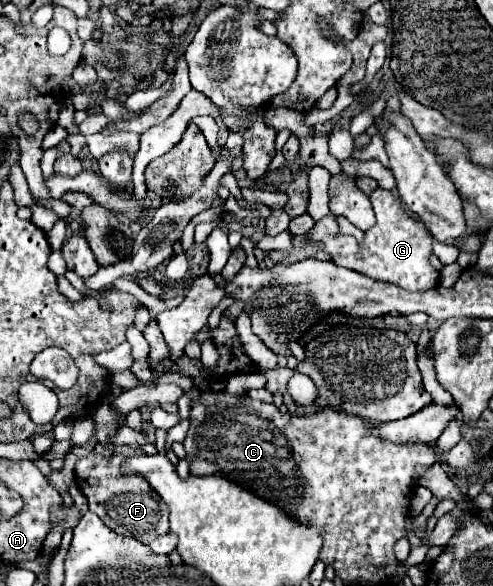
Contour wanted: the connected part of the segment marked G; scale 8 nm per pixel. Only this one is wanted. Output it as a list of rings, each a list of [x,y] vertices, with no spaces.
[[[379,187],[369,195],[369,199],[373,203],[377,223],[369,231],[365,231],[365,237],[361,243],[357,243],[355,237],[335,237],[337,221],[333,215],[317,221],[315,227],[307,233],[309,239],[321,241],[323,251],[339,267],[353,269],[375,281],[391,283],[405,291],[429,291],[433,287],[437,287],[441,273],[437,269],[433,269],[433,265],[429,263],[429,253],[431,253],[429,231],[421,223],[415,223],[409,215],[405,215],[405,209],[401,207],[401,203],[397,201],[397,197],[391,191],[385,191]]]

